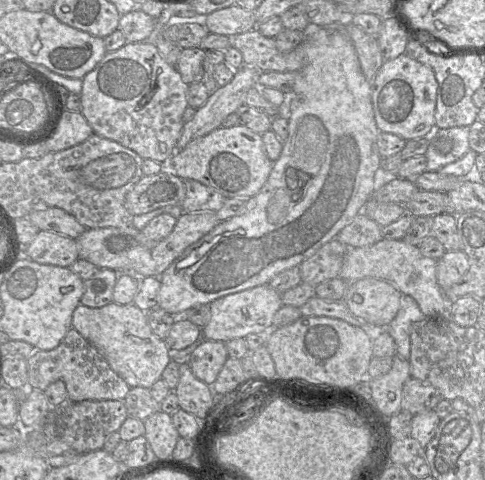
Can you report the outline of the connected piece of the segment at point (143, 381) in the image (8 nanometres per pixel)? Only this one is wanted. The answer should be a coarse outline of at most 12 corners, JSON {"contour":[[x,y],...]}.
{"contour":[[133,303],[79,304],[72,327],[130,388],[171,361]]}

